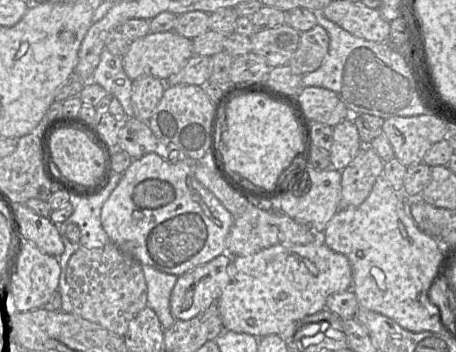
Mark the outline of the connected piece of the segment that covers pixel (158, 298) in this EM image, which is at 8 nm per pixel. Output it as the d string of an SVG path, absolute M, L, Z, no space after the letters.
M140 264L147 284L147 306L158 316L164 330L176 321L170 310L170 298L178 276Z

